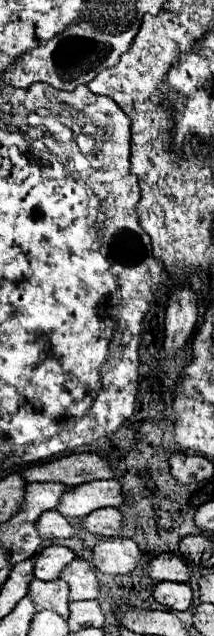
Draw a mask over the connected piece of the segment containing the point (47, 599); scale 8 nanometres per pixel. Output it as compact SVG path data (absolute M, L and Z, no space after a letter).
M33 579L29 583L29 595L33 597L37 609L51 609L63 619L69 619L69 585L65 581Z

